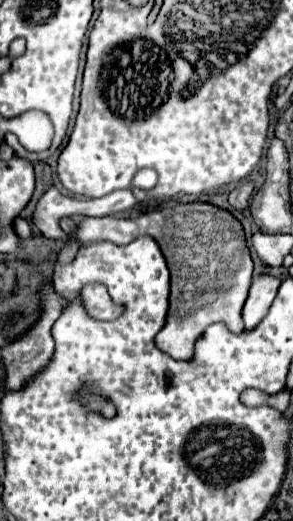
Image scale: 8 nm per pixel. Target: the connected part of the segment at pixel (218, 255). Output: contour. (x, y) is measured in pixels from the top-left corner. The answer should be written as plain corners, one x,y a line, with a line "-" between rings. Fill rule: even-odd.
186,203
172,209
144,213
136,219
84,217
76,225
82,243
110,241
126,245
140,235
150,235
162,249
170,269
170,309
166,325
156,335
156,347
174,359
192,359
194,343
212,323
226,323
232,333
242,331
242,307
252,281
252,257
246,247
242,225
224,209
208,203
-
200,265
216,265
200,271

